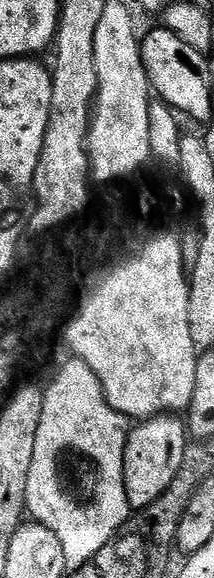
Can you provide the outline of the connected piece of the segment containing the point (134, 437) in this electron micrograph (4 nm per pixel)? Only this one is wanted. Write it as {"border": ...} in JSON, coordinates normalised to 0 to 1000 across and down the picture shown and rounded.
{"border":[[[818,716],[715,720],[701,727],[636,732],[593,749],[584,792],[575,794],[575,825],[584,827],[584,855],[603,862],[617,881],[687,879],[827,827],[827,813],[846,813],[846,792],[864,792],[864,779],[883,766],[883,742],[850,725]]]}

